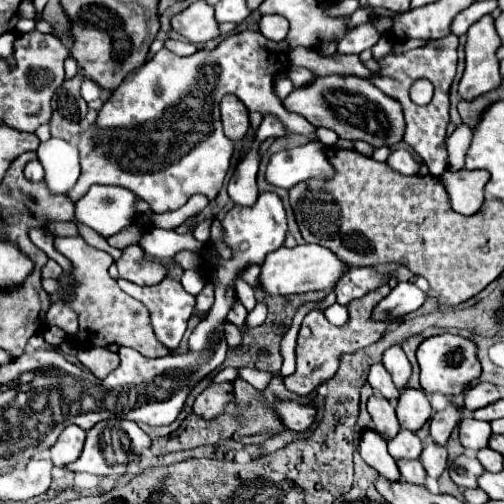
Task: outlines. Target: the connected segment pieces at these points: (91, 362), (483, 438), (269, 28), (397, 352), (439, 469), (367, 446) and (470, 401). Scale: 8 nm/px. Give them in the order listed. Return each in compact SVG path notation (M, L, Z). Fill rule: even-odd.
M91 347L91 349L79 349L77 351L77 359L97 377L103 379L107 377L111 371L115 371L115 367L119 367L119 355L105 349L105 347Z
M463 417L459 423L459 439L467 451L477 451L487 447L491 427L485 421L475 421L473 417Z
M263 15L259 19L259 31L269 39L285 39L289 30L289 22L281 15Z
M391 345L383 353L383 365L391 373L397 389L403 389L409 381L409 375L411 375L411 363L399 345Z
M427 443L423 447L423 453L421 453L419 461L423 463L423 467L425 467L429 477L439 479L441 473L445 471L445 467L447 467L447 449L439 447L435 443Z
M363 431L361 441L359 441L359 455L385 479L399 479L399 469L395 459L391 459L389 451L387 451L387 441L377 433L377 431Z
M477 383L477 385L467 389L465 399L463 399L463 407L471 413L471 411L475 411L479 407L485 407L485 405L497 401L497 399L501 399L501 395L499 395L495 385L491 385L491 383Z

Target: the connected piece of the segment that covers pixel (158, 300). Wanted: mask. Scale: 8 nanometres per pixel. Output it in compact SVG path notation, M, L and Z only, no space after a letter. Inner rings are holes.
M117 279L119 281L119 287L123 291L127 291L133 299L145 303L147 311L149 311L149 321L151 321L151 327L157 335L159 341L163 341L165 347L169 349L177 349L179 347L179 341L187 329L187 321L193 313L193 307L195 307L195 297L189 295L179 281L173 281L173 279L163 279L161 283L157 285L151 285L151 287L141 287L141 285L135 285L127 279Z

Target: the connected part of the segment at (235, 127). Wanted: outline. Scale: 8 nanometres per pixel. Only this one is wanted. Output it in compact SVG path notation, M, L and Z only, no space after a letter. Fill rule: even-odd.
M225 95L221 101L221 121L225 135L231 141L241 141L249 129L249 111L235 95Z

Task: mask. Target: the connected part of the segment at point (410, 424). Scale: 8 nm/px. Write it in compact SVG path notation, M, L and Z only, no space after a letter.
M403 389L395 401L395 411L401 427L409 431L417 431L433 415L427 395L421 389Z

